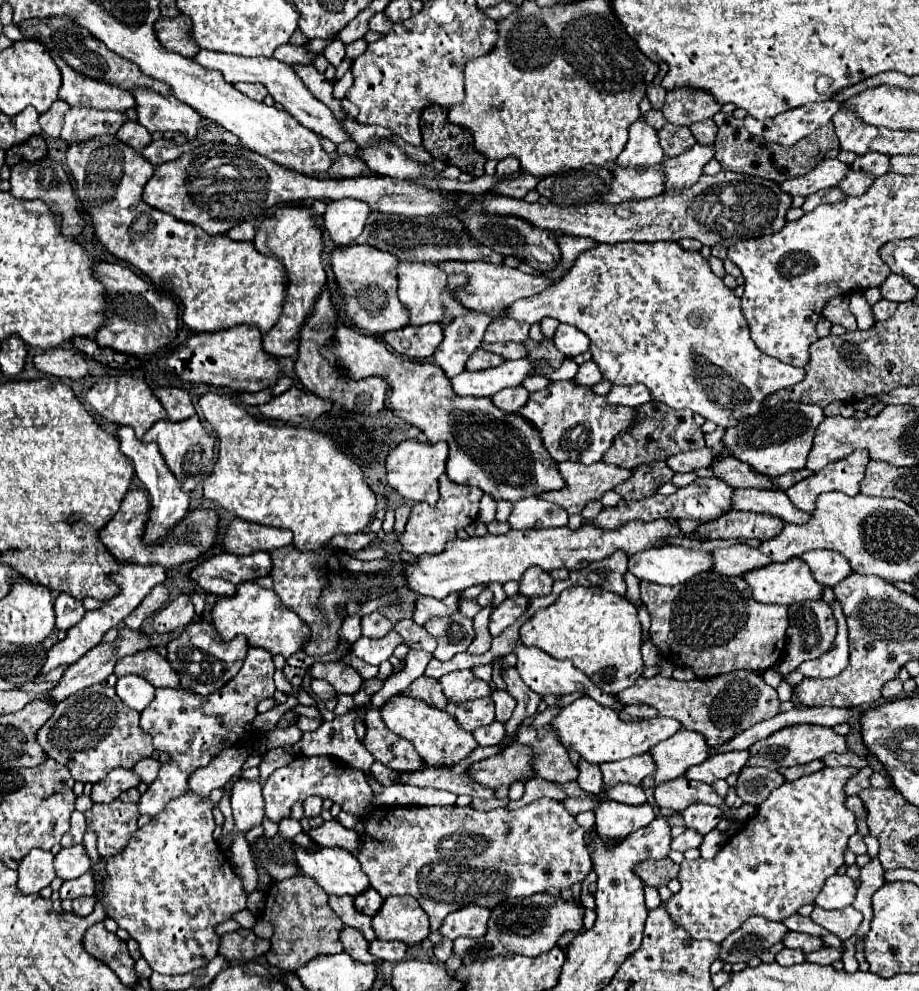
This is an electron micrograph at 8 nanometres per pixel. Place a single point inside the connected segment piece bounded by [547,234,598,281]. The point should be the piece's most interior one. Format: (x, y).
(571, 247)

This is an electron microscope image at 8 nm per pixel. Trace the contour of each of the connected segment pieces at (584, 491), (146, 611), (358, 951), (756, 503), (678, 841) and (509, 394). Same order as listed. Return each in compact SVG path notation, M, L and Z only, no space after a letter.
M563 461L559 463L559 471L567 481L567 489L555 493L541 493L539 497L551 503L559 503L561 507L565 507L569 515L581 513L589 501L599 501L603 493L613 491L619 483L627 481L633 473L631 469L607 465L603 461L593 465Z
M161 583L161 585L155 585L155 589L151 589L151 593L141 601L141 605L139 605L129 617L123 619L125 625L127 625L129 629L139 629L141 623L143 623L149 615L157 613L157 611L167 603L167 597L169 597L167 587L165 587L163 583Z
M343 925L343 929L339 931L339 939L345 947L345 951L355 957L357 961L363 961L363 963L377 963L379 967L383 965L383 961L375 961L375 957L371 957L367 953L367 939L363 937L363 933L359 933L359 929L355 927L349 927L349 925Z
M735 489L731 497L731 511L753 511L769 513L781 517L785 523L803 525L811 517L803 513L785 497L783 491L763 491L763 489Z
M685 829L679 837L673 839L671 849L683 853L683 851L687 851L687 849L691 849L691 847L699 847L701 841L703 841L703 835L701 835L701 833L697 833L697 831L693 831L693 829Z
M515 387L515 389L503 389L499 393L495 393L495 397L491 397L491 401L495 403L495 407L499 407L505 413L517 413L519 407L527 401L529 393L523 387Z

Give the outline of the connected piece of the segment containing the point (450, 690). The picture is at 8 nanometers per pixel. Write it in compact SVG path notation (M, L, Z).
M471 669L447 673L439 679L439 683L443 685L443 691L447 693L447 697L451 697L451 701L471 701L477 697L489 697L491 695L489 683L477 679L471 673Z

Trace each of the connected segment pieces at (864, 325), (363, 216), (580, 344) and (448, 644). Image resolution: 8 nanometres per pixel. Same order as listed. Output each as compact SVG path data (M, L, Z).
M863 293L851 295L851 313L855 315L855 319L859 323L859 329L869 329L875 323L873 313L871 313L871 305L867 303Z
M331 201L323 215L323 227L337 245L349 245L359 237L359 229L363 229L369 213L371 207L365 201Z
M563 323L557 327L553 335L553 343L561 353L565 353L565 357L573 357L589 349L589 337L581 333L579 329L571 325L563 325Z
M463 613L449 617L431 617L425 629L437 639L437 649L433 651L433 655L439 661L449 661L455 653L467 651L467 647L475 639L473 621Z

